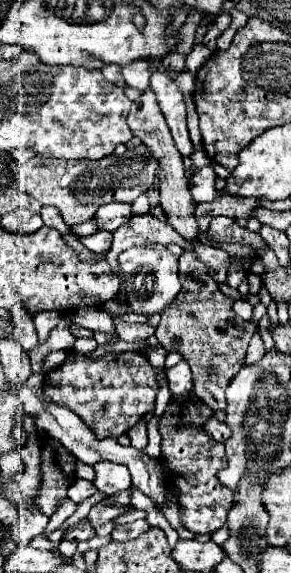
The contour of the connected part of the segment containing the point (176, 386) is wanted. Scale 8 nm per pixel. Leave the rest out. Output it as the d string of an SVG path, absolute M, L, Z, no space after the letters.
M179 362L177 366L169 368L167 370L167 380L169 380L169 390L171 390L171 396L183 396L183 394L189 394L191 388L193 388L193 382L191 382L191 370L185 362Z

